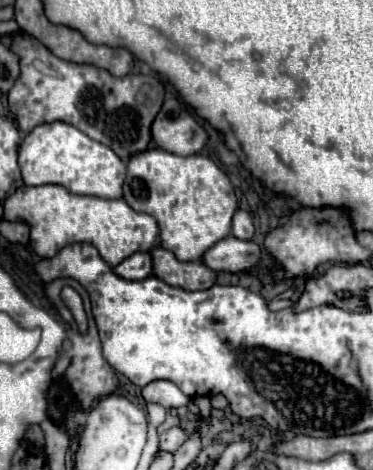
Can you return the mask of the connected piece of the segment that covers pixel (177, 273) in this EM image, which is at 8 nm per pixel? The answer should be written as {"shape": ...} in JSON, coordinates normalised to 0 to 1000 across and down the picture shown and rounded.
{"shape":[[[418,523],[408,528],[408,583],[456,609],[483,609],[488,617],[552,617],[579,600],[579,583],[552,570],[536,553],[477,557],[461,536]]]}

